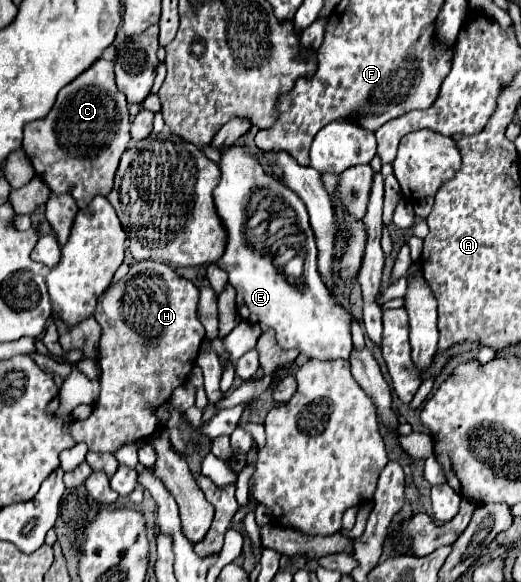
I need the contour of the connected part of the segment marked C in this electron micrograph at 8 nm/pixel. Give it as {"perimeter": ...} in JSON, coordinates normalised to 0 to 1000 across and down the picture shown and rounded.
{"perimeter":[[[190,100],[171,120],[129,144],[106,182],[86,203],[48,216],[44,258],[52,261],[67,299],[106,333],[136,333],[152,357],[163,357],[182,337],[205,337],[228,271],[248,251],[248,189],[240,162],[221,148],[217,107]]]}

